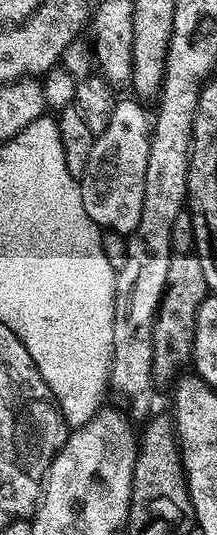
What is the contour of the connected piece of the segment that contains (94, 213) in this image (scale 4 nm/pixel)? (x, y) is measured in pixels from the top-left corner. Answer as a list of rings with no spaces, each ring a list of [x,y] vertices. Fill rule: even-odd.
[[[117,99],[112,105],[110,122],[106,122],[106,130],[102,130],[93,139],[90,162],[86,162],[84,175],[79,177],[82,206],[86,206],[86,214],[90,214],[90,218],[105,233],[131,234],[138,226],[138,218],[142,218],[142,194],[146,194],[146,162],[150,159],[151,137],[150,112],[136,100]]]

